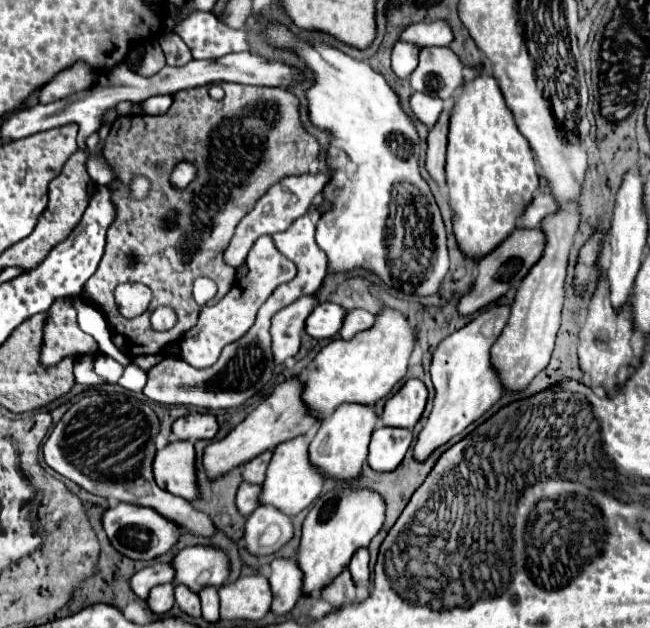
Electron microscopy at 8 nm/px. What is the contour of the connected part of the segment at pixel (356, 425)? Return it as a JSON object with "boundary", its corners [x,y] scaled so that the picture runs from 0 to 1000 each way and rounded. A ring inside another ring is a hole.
{"boundary":[[[523,645],[511,664],[502,664],[492,674],[492,683],[486,696],[477,705],[477,734],[498,747],[502,760],[520,760],[520,763],[542,763],[554,753],[557,737],[563,734],[566,705],[572,696],[572,686],[578,683],[582,658],[572,645]]]}

